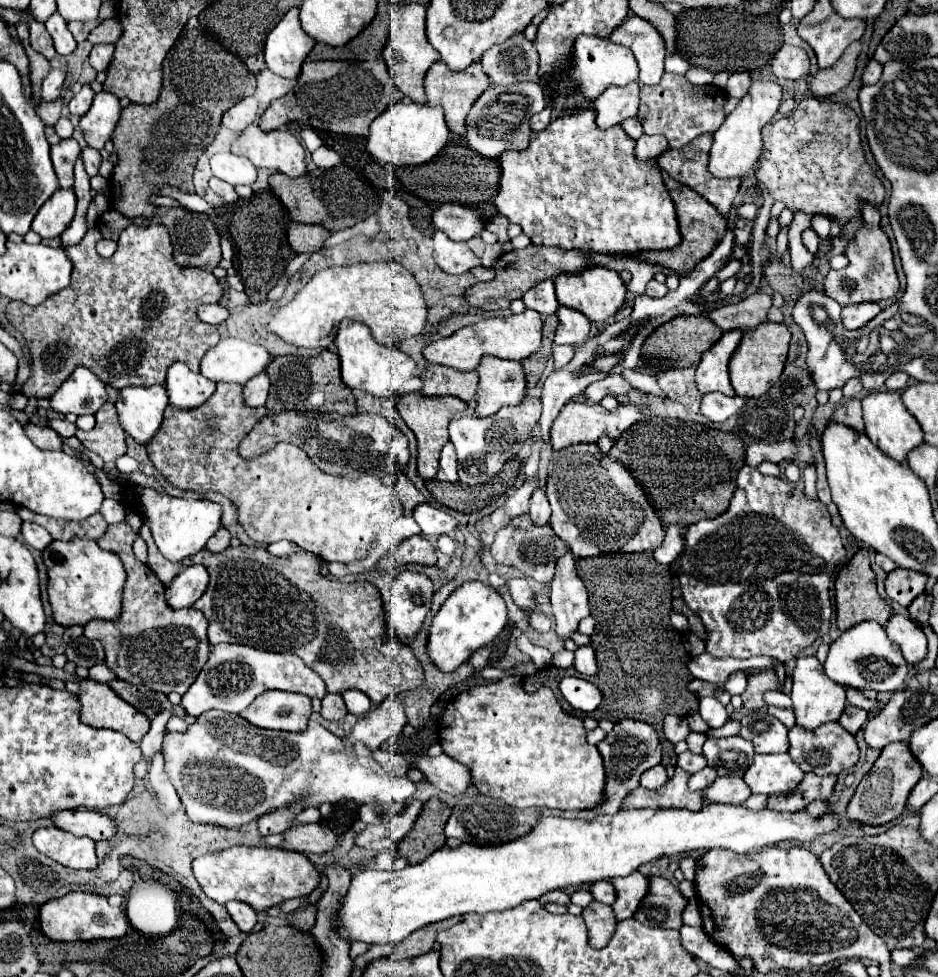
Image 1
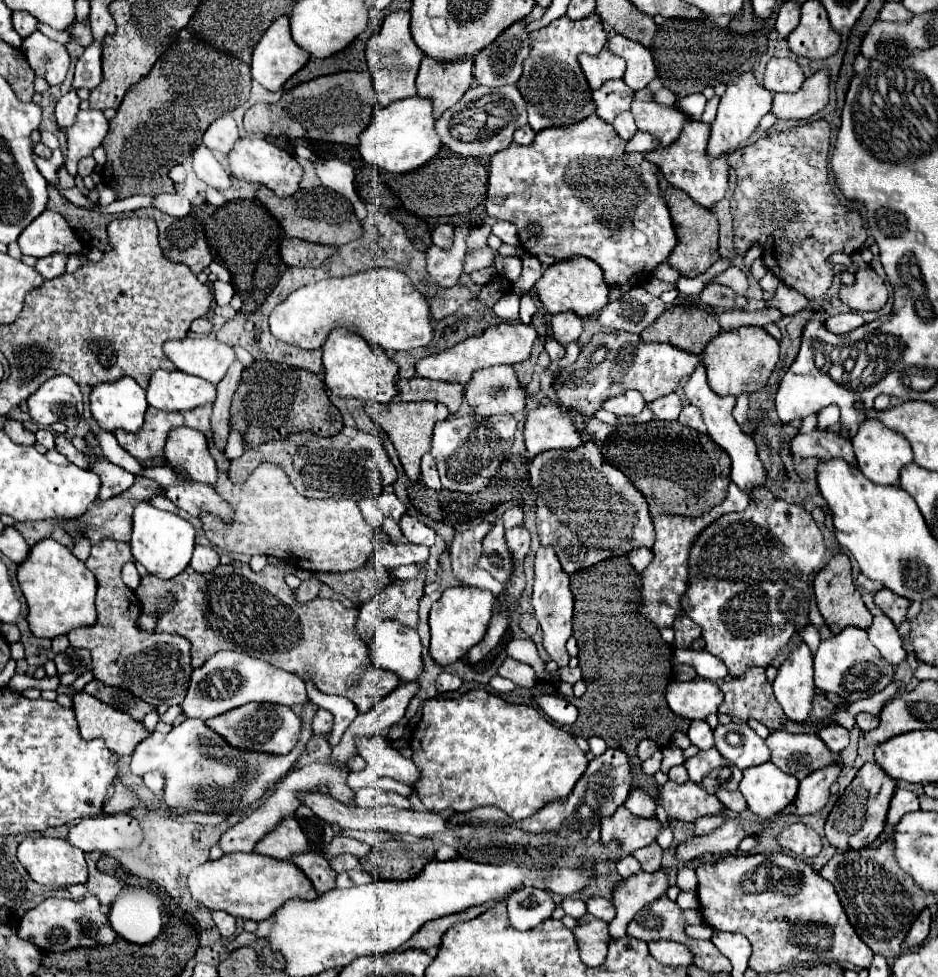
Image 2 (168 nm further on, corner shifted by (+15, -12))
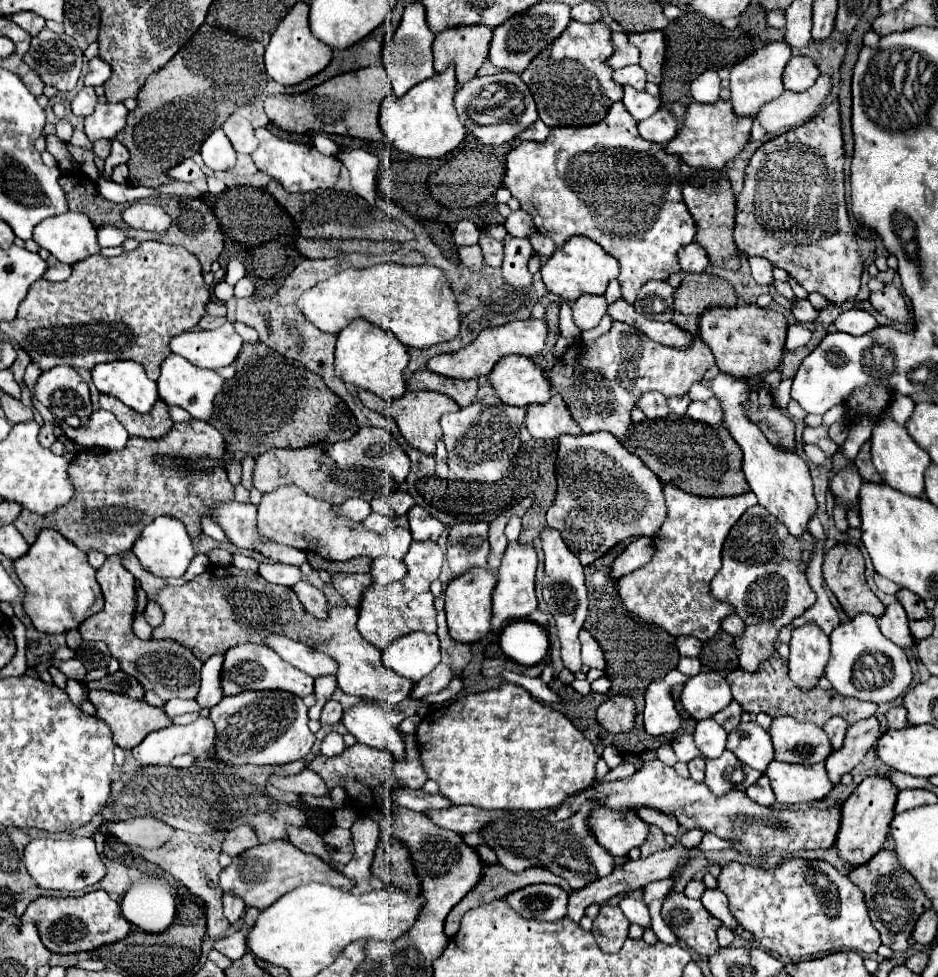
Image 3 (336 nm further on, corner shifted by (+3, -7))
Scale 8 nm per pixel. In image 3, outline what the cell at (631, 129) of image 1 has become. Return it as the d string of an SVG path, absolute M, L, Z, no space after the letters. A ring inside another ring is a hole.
M627 86L625 88L625 96L623 96L623 104L631 112L633 120L641 122L641 120L649 118L651 114L655 114L661 102L659 102L659 98L649 96L647 92L637 92L635 88Z

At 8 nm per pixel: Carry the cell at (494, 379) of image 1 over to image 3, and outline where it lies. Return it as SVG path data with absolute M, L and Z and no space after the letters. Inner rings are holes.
M505 356L501 358L489 382L503 404L509 406L529 406L541 404L551 398L551 384L543 378L543 372L525 356Z

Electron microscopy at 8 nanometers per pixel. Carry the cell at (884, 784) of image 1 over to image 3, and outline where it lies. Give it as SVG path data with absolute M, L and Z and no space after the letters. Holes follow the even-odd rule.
M871 774L843 802L841 824L839 824L839 832L837 832L837 848L839 848L839 856L845 862L849 862L851 866L865 864L871 856L875 856L883 848L883 844L889 836L889 824L895 816L893 810L895 810L897 794L899 794L897 786L887 776Z

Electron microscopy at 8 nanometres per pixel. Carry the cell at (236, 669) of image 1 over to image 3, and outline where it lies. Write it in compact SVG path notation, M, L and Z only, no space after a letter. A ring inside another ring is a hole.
M241 644L225 652L225 662L221 670L221 690L223 696L235 696L241 692L249 690L283 690L291 692L295 696L309 696L313 692L313 678L307 676L305 672L297 670L295 666L287 664L277 652L273 652L267 646L257 646L257 644Z

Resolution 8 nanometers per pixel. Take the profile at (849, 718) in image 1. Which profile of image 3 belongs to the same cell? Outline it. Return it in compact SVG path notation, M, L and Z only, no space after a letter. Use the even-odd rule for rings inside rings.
M831 718L829 724L823 726L823 730L827 732L827 736L829 736L829 740L831 740L833 750L839 750L839 748L841 748L841 744L843 744L843 740L845 740L847 728L849 728L849 724L847 724L845 720L841 720L841 718Z

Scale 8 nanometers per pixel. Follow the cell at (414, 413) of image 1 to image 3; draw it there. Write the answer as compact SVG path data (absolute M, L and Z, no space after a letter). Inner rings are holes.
M359 390L359 398L363 402L363 406L367 406L369 410L375 410L375 412L381 412L385 416L391 416L397 426L399 426L399 432L401 436L419 452L431 456L435 454L435 442L441 440L443 432L441 432L441 426L439 426L439 418L447 412L457 412L459 406L457 402L453 402L449 396L445 394L439 394L439 392L405 392L401 398L397 400L381 400L377 394L373 392L367 392L367 390Z

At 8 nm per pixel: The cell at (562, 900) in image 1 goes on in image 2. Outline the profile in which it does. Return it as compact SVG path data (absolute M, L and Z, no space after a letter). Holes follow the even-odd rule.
M523 887L511 893L511 897L505 903L509 913L509 923L519 931L533 929L537 923L549 919L555 909L555 901L551 899L551 895L543 889L533 889L533 887Z

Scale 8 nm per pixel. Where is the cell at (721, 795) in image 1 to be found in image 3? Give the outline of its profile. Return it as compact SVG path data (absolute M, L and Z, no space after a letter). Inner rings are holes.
M761 776L753 786L749 786L749 788L745 790L745 794L747 794L753 802L757 802L757 804L761 804L761 806L771 806L771 804L775 802L775 796L773 796L773 790L771 790L771 786L769 786L769 778L767 778L767 776Z

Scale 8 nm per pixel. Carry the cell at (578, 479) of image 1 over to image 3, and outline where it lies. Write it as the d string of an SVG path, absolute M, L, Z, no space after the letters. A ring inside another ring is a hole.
M609 432L561 436L555 476L557 496L547 510L547 526L561 532L583 566L593 564L627 538L655 536L665 522L667 508L659 478Z

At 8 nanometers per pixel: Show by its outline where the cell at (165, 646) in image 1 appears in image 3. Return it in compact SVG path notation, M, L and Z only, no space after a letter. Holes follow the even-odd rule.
M107 556L103 566L97 570L97 580L103 588L105 608L79 626L83 640L103 640L111 656L119 660L119 668L125 674L135 676L145 690L153 690L159 698L195 698L199 692L199 672L203 664L193 656L193 652L183 644L177 644L177 640L141 640L133 634L135 576L123 566L123 556Z

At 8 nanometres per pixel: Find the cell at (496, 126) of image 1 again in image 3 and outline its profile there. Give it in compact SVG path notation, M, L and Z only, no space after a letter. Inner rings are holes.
M501 70L493 76L475 76L471 82L467 82L461 90L455 92L455 110L461 124L465 124L465 130L487 146L511 144L539 118L527 84L519 78L519 74L507 70Z

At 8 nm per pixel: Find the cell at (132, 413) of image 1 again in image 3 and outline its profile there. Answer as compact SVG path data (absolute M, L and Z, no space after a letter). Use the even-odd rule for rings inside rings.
M119 360L97 364L91 374L101 394L121 400L139 414L149 414L159 398L155 382L145 376L145 370L137 362Z

